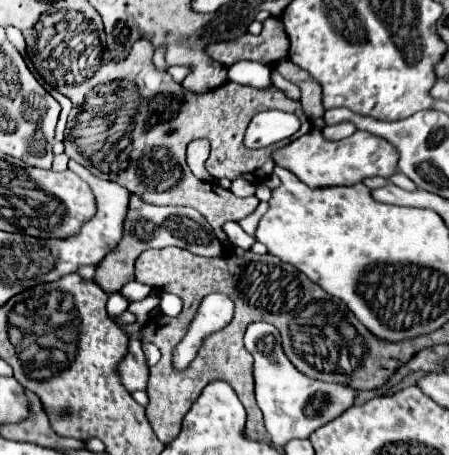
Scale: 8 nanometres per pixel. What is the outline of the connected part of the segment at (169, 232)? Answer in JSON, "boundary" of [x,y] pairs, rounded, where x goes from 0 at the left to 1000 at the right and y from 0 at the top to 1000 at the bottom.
{"boundary":[[[292,431],[287,466],[278,475],[278,519],[269,519],[265,541],[256,545],[252,558],[234,563],[234,571],[225,571],[225,580],[212,580],[207,620],[238,644],[263,642],[278,620],[296,615],[296,580],[318,549],[367,545],[367,541],[412,545],[443,563],[501,563],[497,536],[479,523],[470,497],[457,488],[457,479],[434,457],[341,453],[341,448],[318,444],[305,431]]]}

